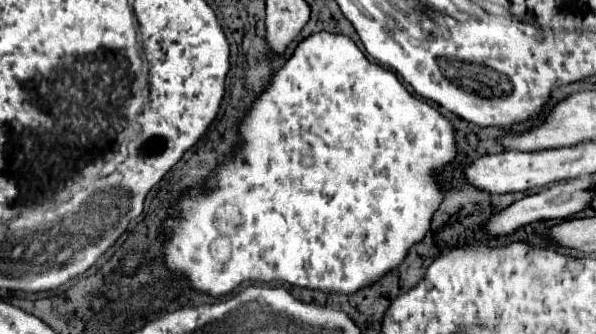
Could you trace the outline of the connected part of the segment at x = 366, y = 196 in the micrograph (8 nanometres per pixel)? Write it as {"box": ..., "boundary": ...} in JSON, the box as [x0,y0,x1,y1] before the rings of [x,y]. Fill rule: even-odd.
{"box":[163,32,455,296],"boundary":[[[329,32],[311,34],[309,38],[297,44],[295,52],[289,56],[289,60],[273,78],[273,82],[255,102],[253,110],[249,112],[249,116],[241,126],[241,132],[245,138],[243,152],[233,162],[219,166],[217,172],[207,180],[209,194],[203,196],[203,192],[207,190],[189,188],[185,192],[185,198],[181,200],[181,216],[173,216],[167,222],[169,240],[163,248],[165,264],[171,270],[175,268],[179,272],[185,272],[195,290],[211,296],[225,296],[245,280],[259,280],[259,282],[283,280],[293,286],[317,288],[323,292],[343,292],[343,294],[353,294],[361,286],[373,284],[385,272],[397,268],[403,262],[407,250],[427,234],[431,216],[439,208],[439,202],[443,198],[439,186],[433,182],[433,172],[443,168],[447,162],[455,158],[453,126],[425,100],[407,92],[405,86],[395,78],[394,72],[367,60],[365,54],[355,46],[355,42],[349,36],[329,34]]]}

